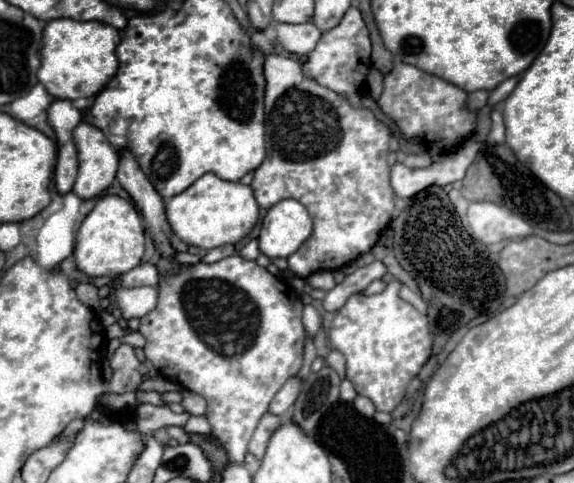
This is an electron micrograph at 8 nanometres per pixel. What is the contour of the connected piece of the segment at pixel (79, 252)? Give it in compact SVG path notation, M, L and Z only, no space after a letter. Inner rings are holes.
M101 195L79 227L75 245L77 267L89 277L99 275L115 277L137 267L143 259L143 251L145 251L145 227L135 205L119 195Z

